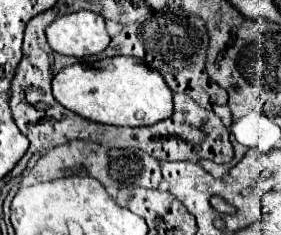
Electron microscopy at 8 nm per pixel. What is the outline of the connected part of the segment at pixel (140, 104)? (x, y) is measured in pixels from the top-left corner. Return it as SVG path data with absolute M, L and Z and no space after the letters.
M114 56L66 66L54 76L52 92L62 106L100 124L152 126L172 116L172 90L158 70L132 56Z

